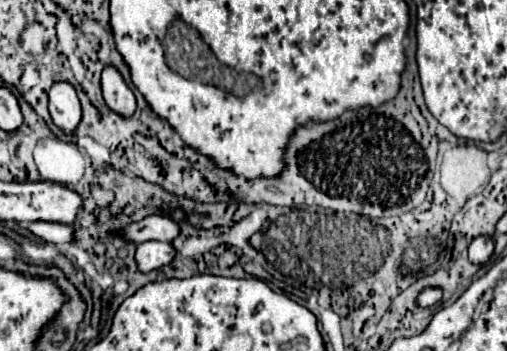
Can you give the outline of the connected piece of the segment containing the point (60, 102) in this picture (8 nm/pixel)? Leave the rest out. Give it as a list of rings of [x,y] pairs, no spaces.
[[[54,82],[48,92],[48,110],[56,126],[60,126],[64,132],[72,132],[82,116],[80,100],[76,94],[76,88],[70,82]]]

